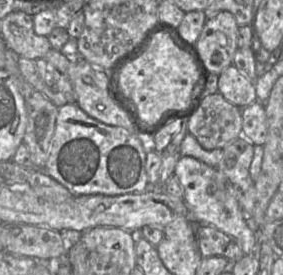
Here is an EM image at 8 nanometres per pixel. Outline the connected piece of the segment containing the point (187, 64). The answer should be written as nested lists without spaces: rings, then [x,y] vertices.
[[[159,32],[147,49],[129,61],[117,76],[121,93],[136,107],[139,119],[148,125],[157,125],[173,109],[192,105],[194,87],[201,78],[199,62],[185,50],[185,42],[170,32]]]

